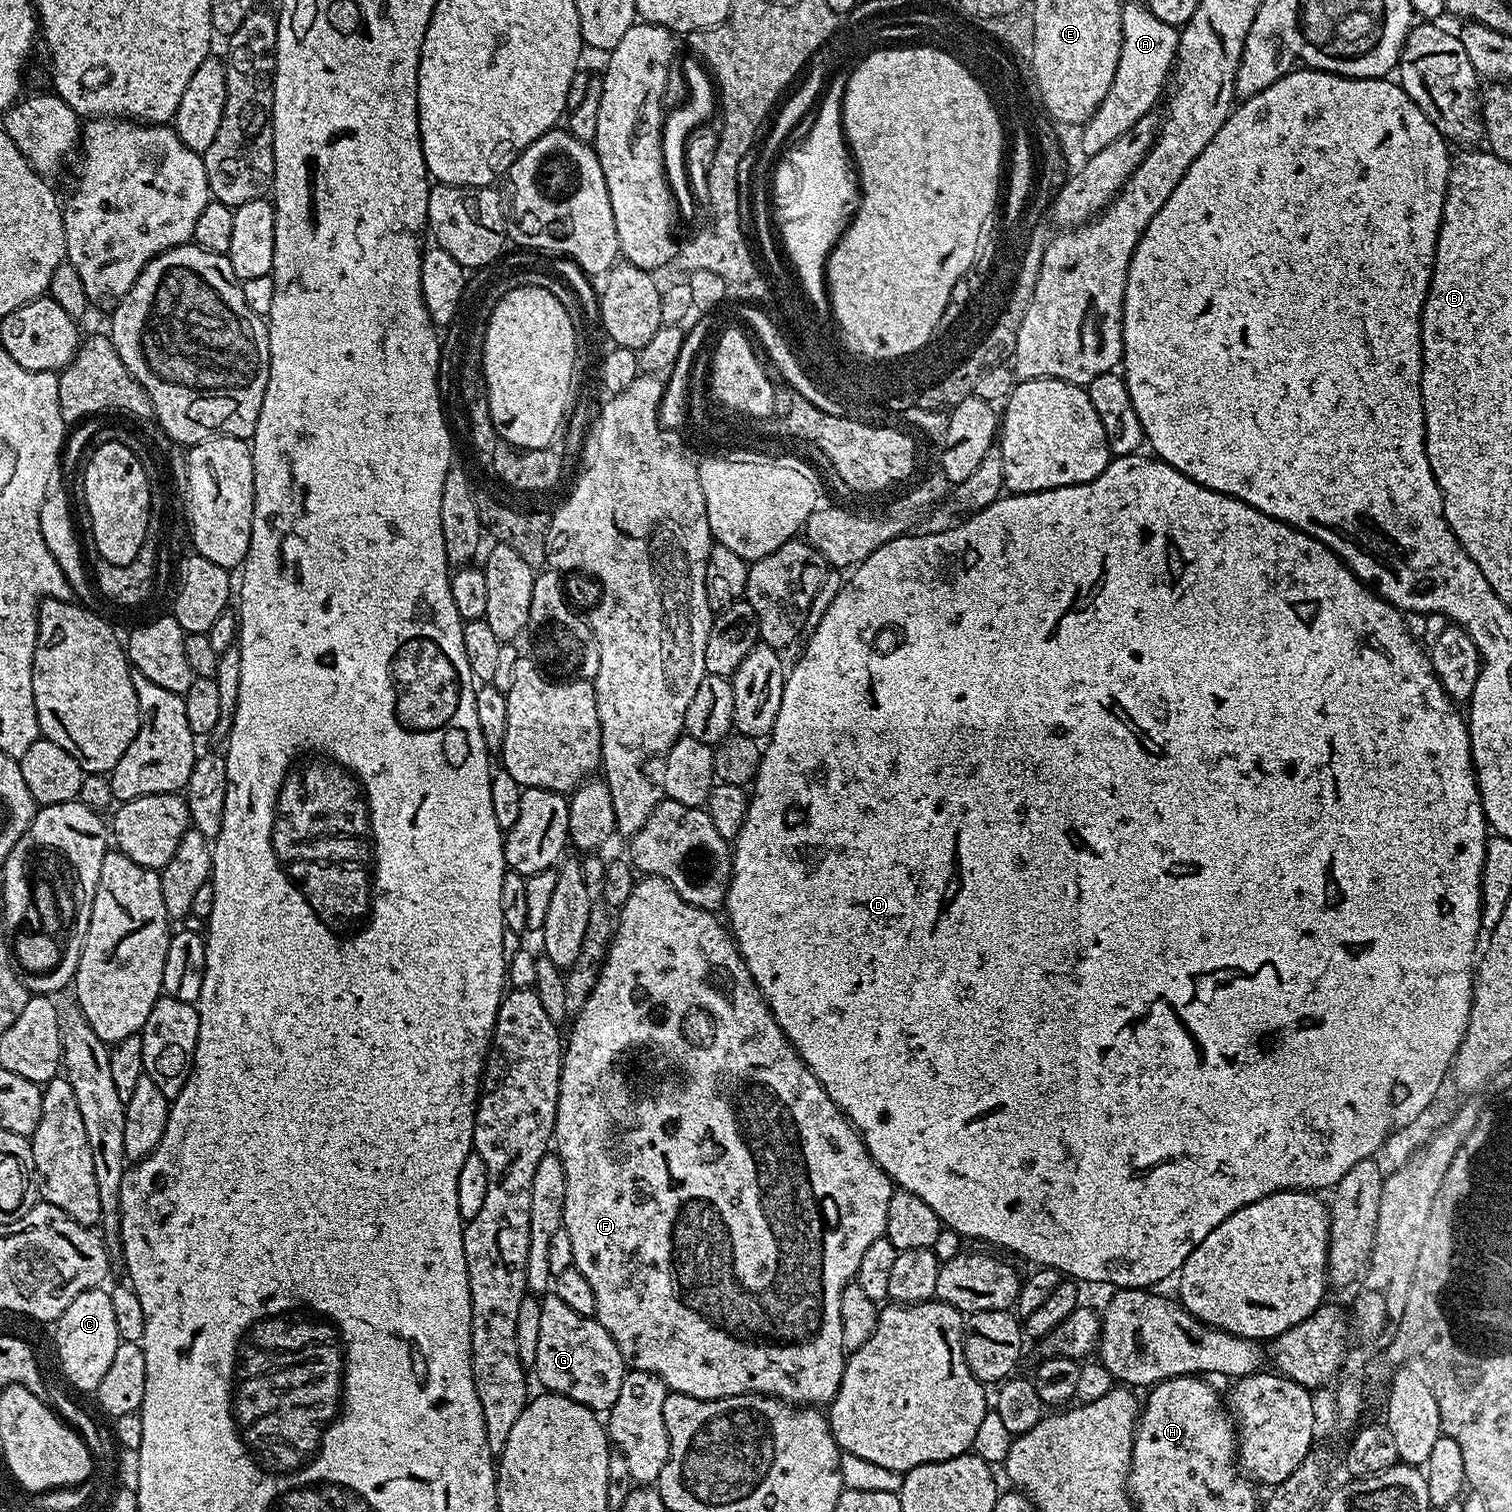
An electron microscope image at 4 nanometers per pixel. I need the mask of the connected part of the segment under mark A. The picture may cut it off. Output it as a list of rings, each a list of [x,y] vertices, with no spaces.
[[[1143,3],[1123,5],[1122,54],[1118,58],[1118,70],[1114,70],[1114,82],[1110,82],[1106,98],[1102,98],[1098,110],[1083,125],[1082,143],[1088,156],[1098,154],[1098,150],[1122,138],[1122,134],[1126,134],[1126,130],[1130,130],[1138,118],[1149,115],[1155,109],[1152,107],[1159,102],[1160,95],[1161,100],[1165,95],[1170,73],[1176,63],[1178,45],[1179,31],[1173,25],[1153,18]]]

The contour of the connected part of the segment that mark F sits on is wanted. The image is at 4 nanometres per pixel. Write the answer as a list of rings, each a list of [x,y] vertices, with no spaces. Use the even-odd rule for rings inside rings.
[[[644,876],[637,879],[634,890],[630,890],[630,898],[618,909],[618,919],[614,924],[612,942],[609,946],[608,957],[604,961],[601,973],[598,974],[597,984],[593,992],[586,998],[580,1012],[575,1013],[572,1033],[567,1033],[566,1047],[562,1052],[560,1062],[560,1093],[556,1103],[556,1130],[554,1133],[554,1148],[558,1153],[564,1173],[566,1174],[566,1206],[564,1207],[564,1226],[566,1234],[570,1234],[570,1242],[574,1249],[574,1267],[590,1282],[590,1290],[594,1290],[596,1299],[595,1319],[614,1338],[618,1350],[622,1354],[625,1365],[637,1372],[649,1372],[674,1392],[681,1392],[690,1398],[713,1400],[738,1394],[757,1392],[763,1396],[777,1396],[793,1406],[828,1406],[838,1394],[838,1386],[842,1382],[846,1353],[842,1342],[842,1290],[847,1284],[853,1283],[858,1270],[858,1262],[862,1262],[862,1253],[886,1230],[886,1210],[890,1206],[890,1198],[894,1191],[892,1179],[874,1162],[864,1144],[864,1138],[856,1131],[840,1107],[832,1101],[830,1094],[814,1078],[814,1074],[806,1066],[806,1062],[796,1052],[796,1048],[788,1040],[788,1035],[778,1026],[774,1014],[768,1009],[768,1003],[760,992],[760,987],[754,982],[746,962],[740,957],[736,941],[729,929],[716,921],[717,917],[711,912],[703,912],[698,906],[690,906],[676,891],[657,876]]]

